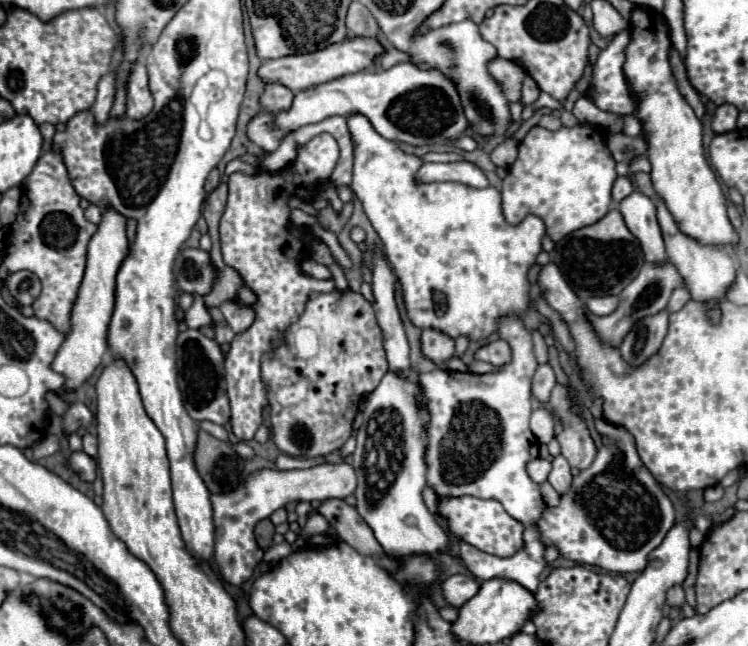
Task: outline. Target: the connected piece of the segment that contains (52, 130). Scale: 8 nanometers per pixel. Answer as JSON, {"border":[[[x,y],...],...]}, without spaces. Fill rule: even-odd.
{"border":[[[44,123],[44,124],[40,125],[39,128],[40,128],[40,132],[44,139],[42,151],[46,152],[51,147],[52,138],[53,138],[54,134],[56,133],[56,127],[53,124]]]}

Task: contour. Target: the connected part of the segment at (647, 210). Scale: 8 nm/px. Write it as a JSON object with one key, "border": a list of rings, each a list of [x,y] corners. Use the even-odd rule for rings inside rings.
{"border":[[[632,192],[626,196],[620,204],[618,210],[628,226],[628,230],[640,240],[644,258],[650,262],[664,262],[666,252],[664,252],[664,242],[660,234],[660,226],[656,220],[656,204],[654,200],[646,198],[640,192]]]}

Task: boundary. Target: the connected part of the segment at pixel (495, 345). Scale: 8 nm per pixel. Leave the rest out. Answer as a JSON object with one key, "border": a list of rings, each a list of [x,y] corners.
{"border":[[[496,340],[496,342],[490,342],[484,348],[480,348],[476,352],[476,358],[484,360],[484,362],[490,362],[494,366],[504,366],[512,360],[512,350],[510,350],[506,340]]]}

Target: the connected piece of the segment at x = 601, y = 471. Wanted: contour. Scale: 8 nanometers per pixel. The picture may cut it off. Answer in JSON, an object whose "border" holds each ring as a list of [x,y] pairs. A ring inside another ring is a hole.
{"border":[[[596,424],[596,430],[600,434],[606,434],[608,438],[614,438],[614,446],[602,446],[596,454],[596,460],[590,468],[582,470],[578,476],[574,476],[572,488],[560,496],[560,504],[556,508],[546,508],[538,522],[538,530],[542,532],[542,542],[554,544],[560,554],[568,560],[598,566],[608,572],[642,572],[646,568],[648,554],[658,548],[668,534],[668,530],[674,526],[674,506],[668,500],[668,496],[662,492],[660,484],[652,478],[652,474],[644,468],[644,464],[638,458],[638,452],[634,448],[634,438],[620,426],[614,424]]]}

